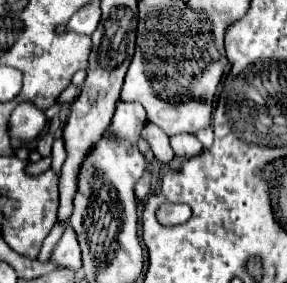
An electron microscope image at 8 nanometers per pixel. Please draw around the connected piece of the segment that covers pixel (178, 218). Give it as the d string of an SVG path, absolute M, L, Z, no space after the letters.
M163 204L157 210L157 218L161 224L165 226L173 226L173 224L181 224L191 216L191 208L185 204Z

